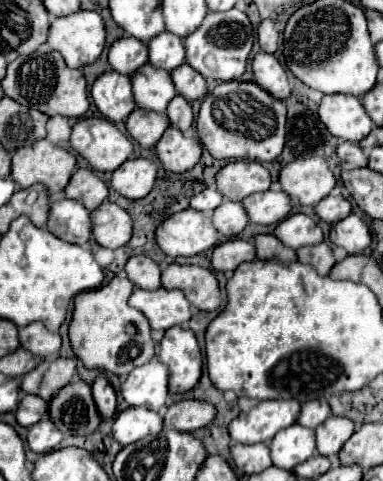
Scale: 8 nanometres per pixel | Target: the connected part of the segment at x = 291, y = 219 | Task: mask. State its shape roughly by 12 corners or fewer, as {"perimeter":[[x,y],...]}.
{"perimeter":[[306,214],[276,226],[274,236],[294,250],[322,242],[320,226]]}

